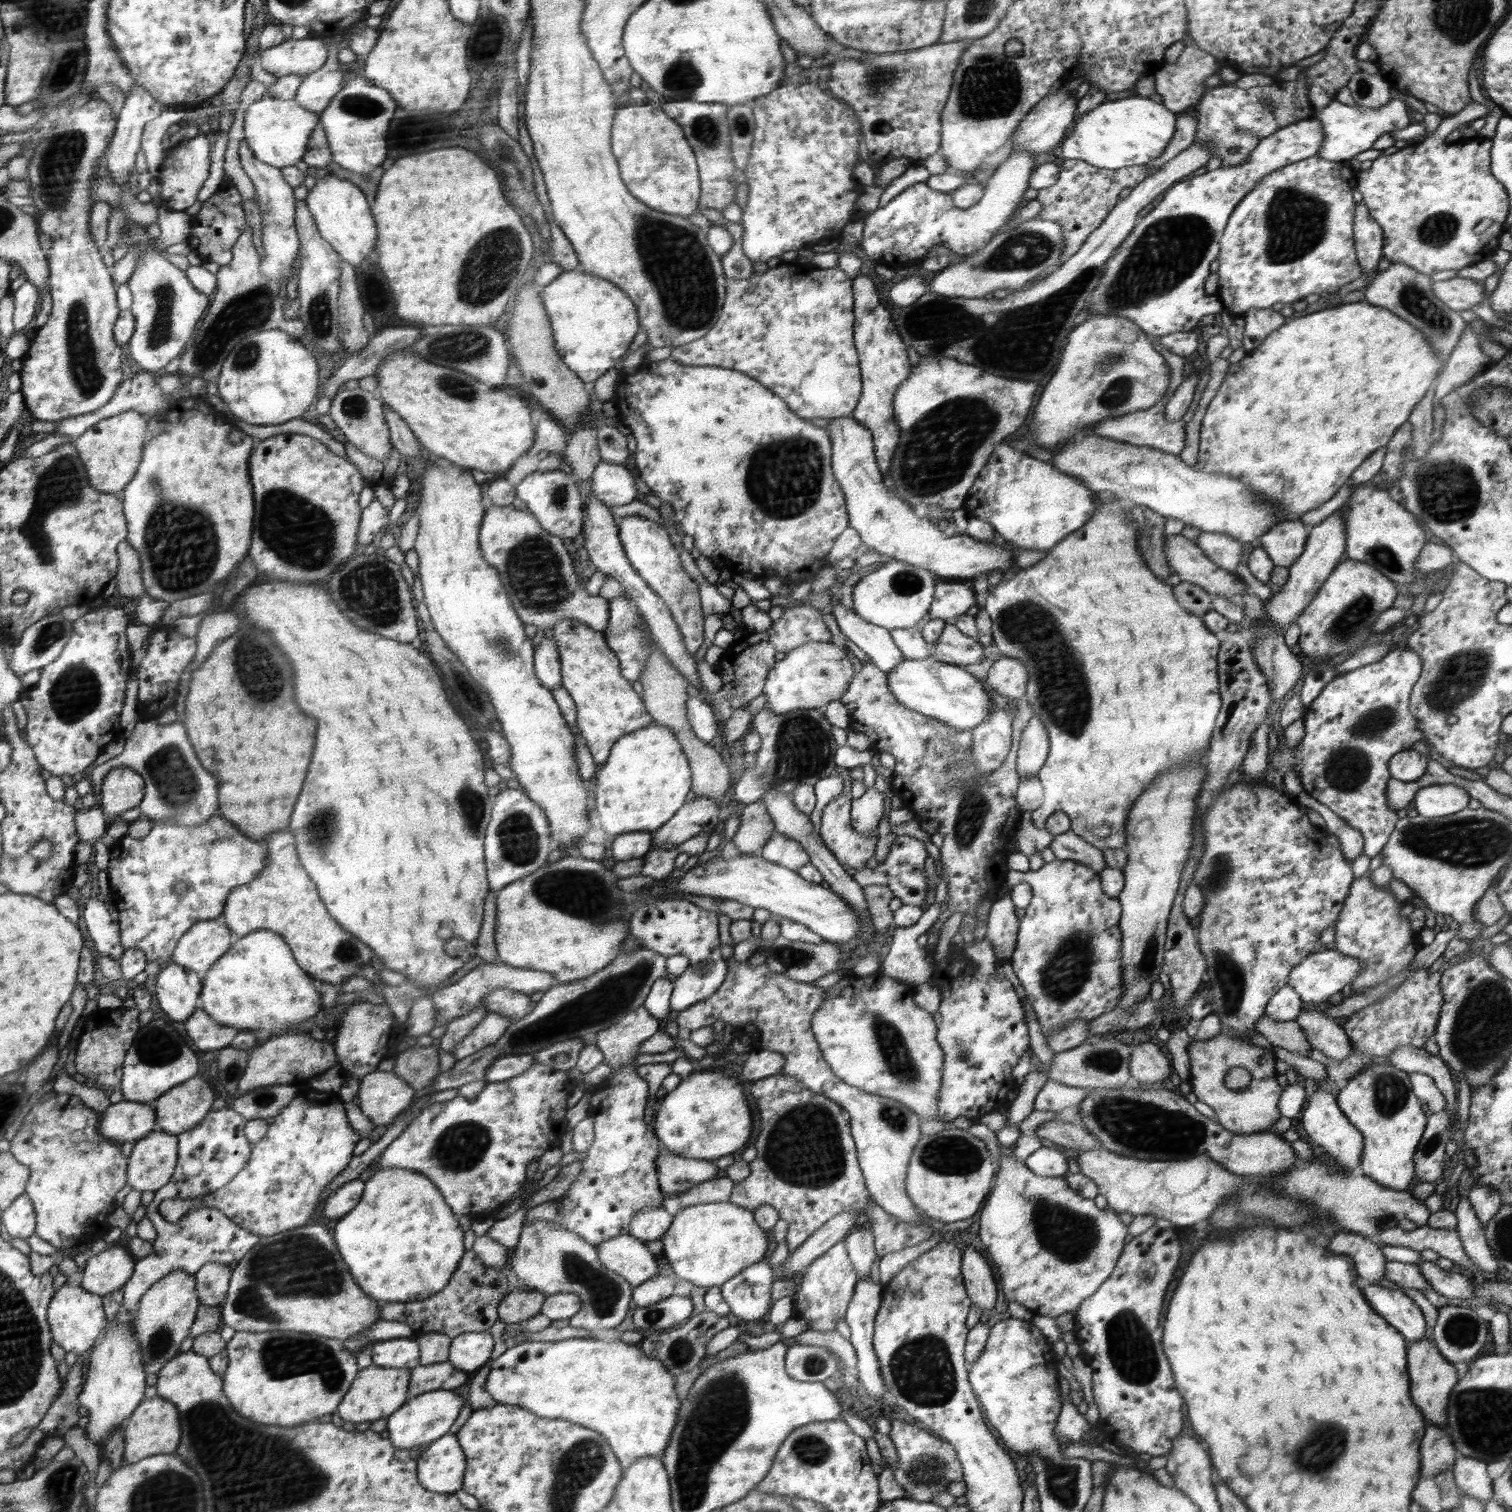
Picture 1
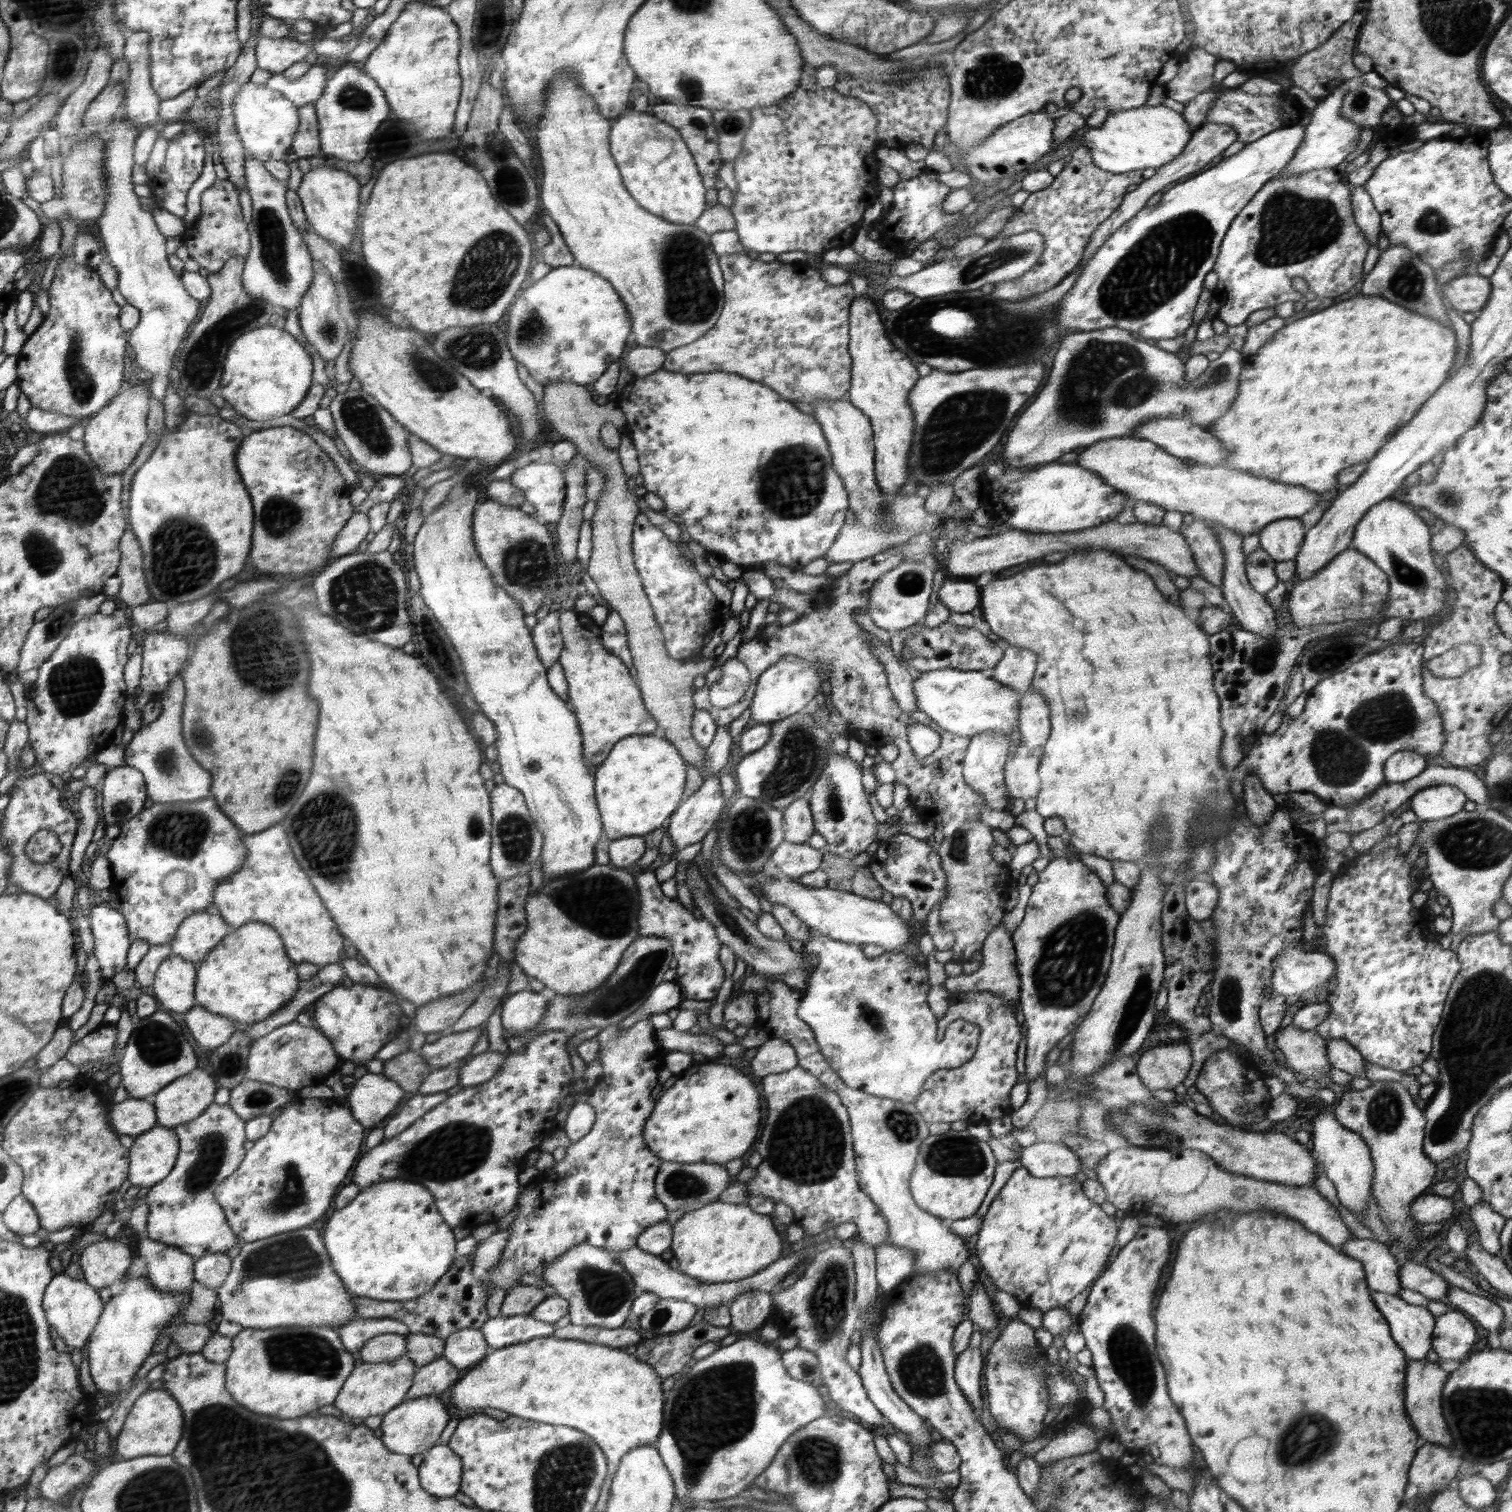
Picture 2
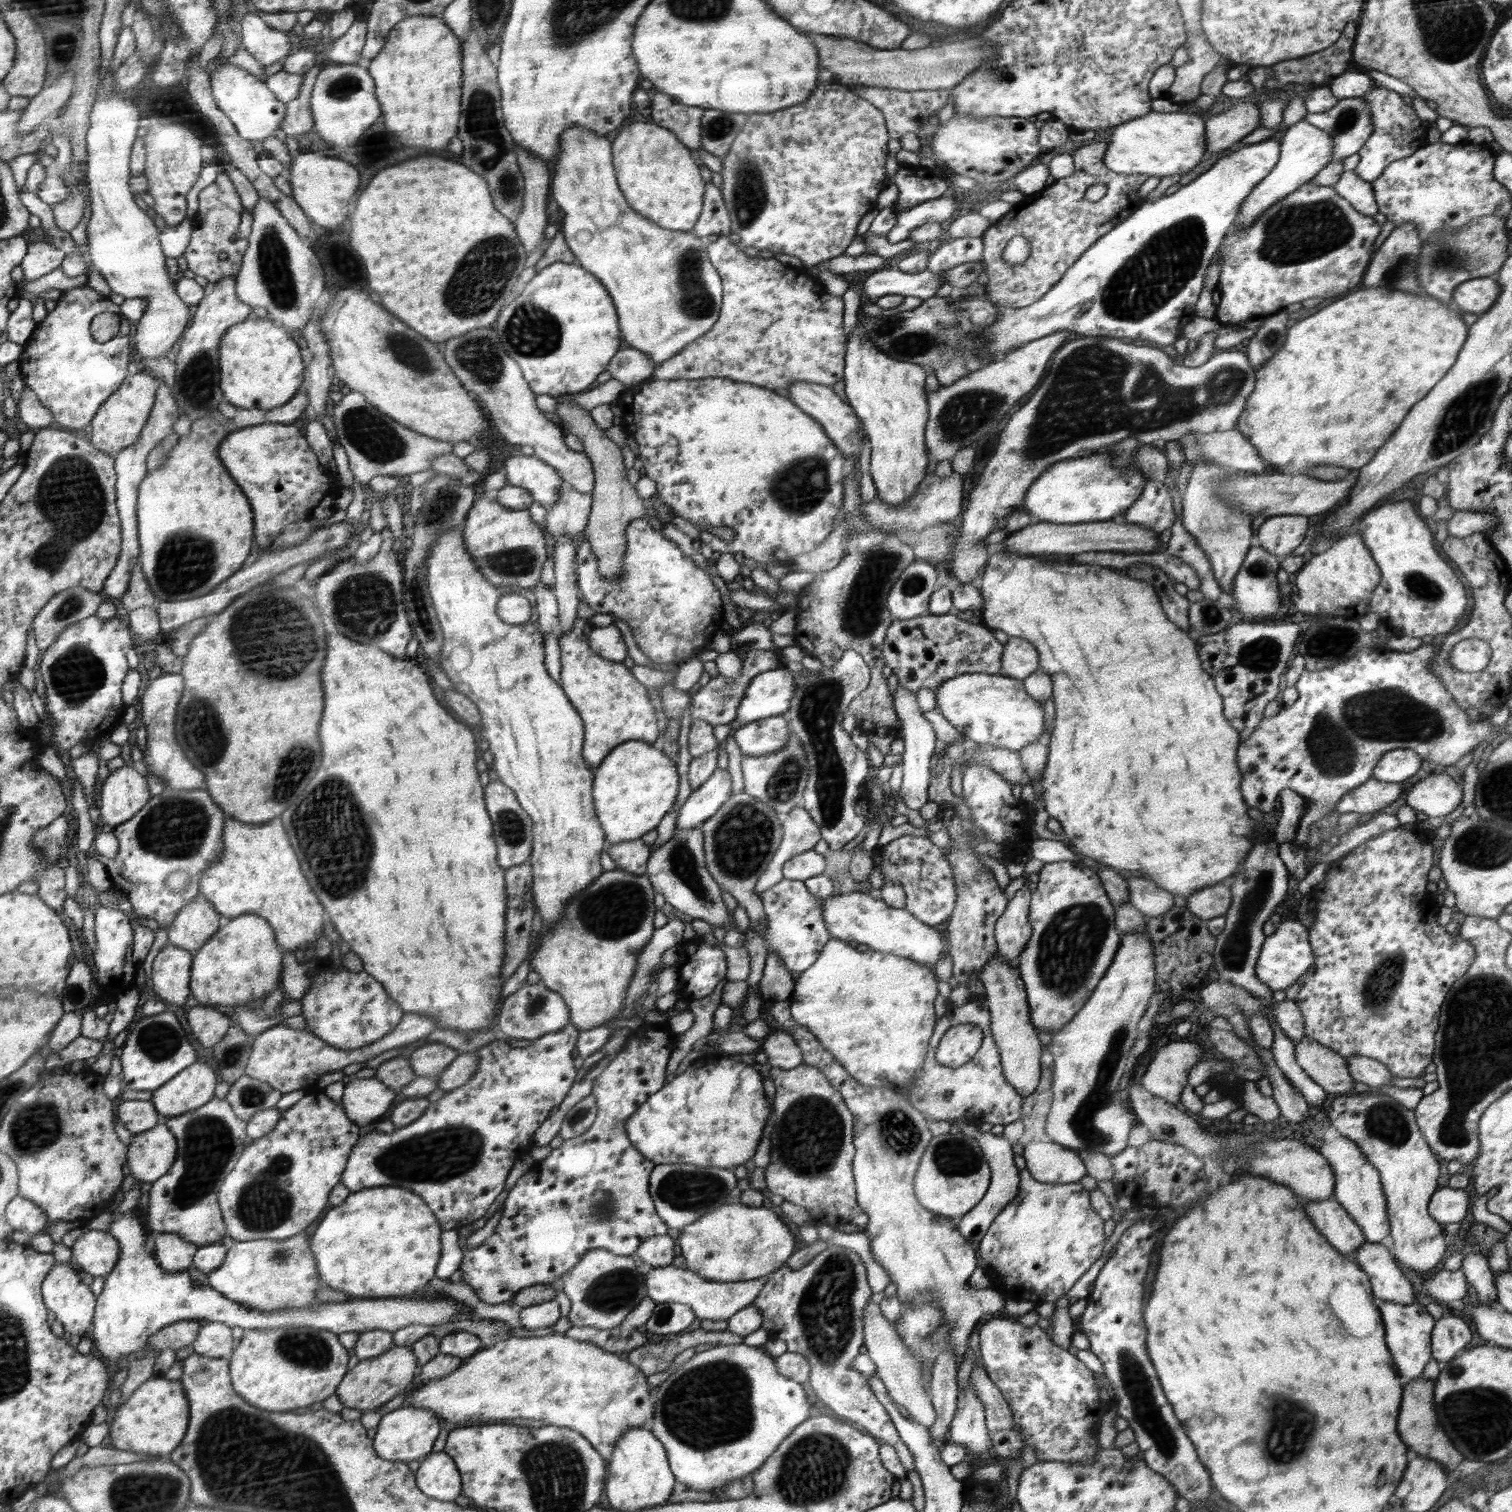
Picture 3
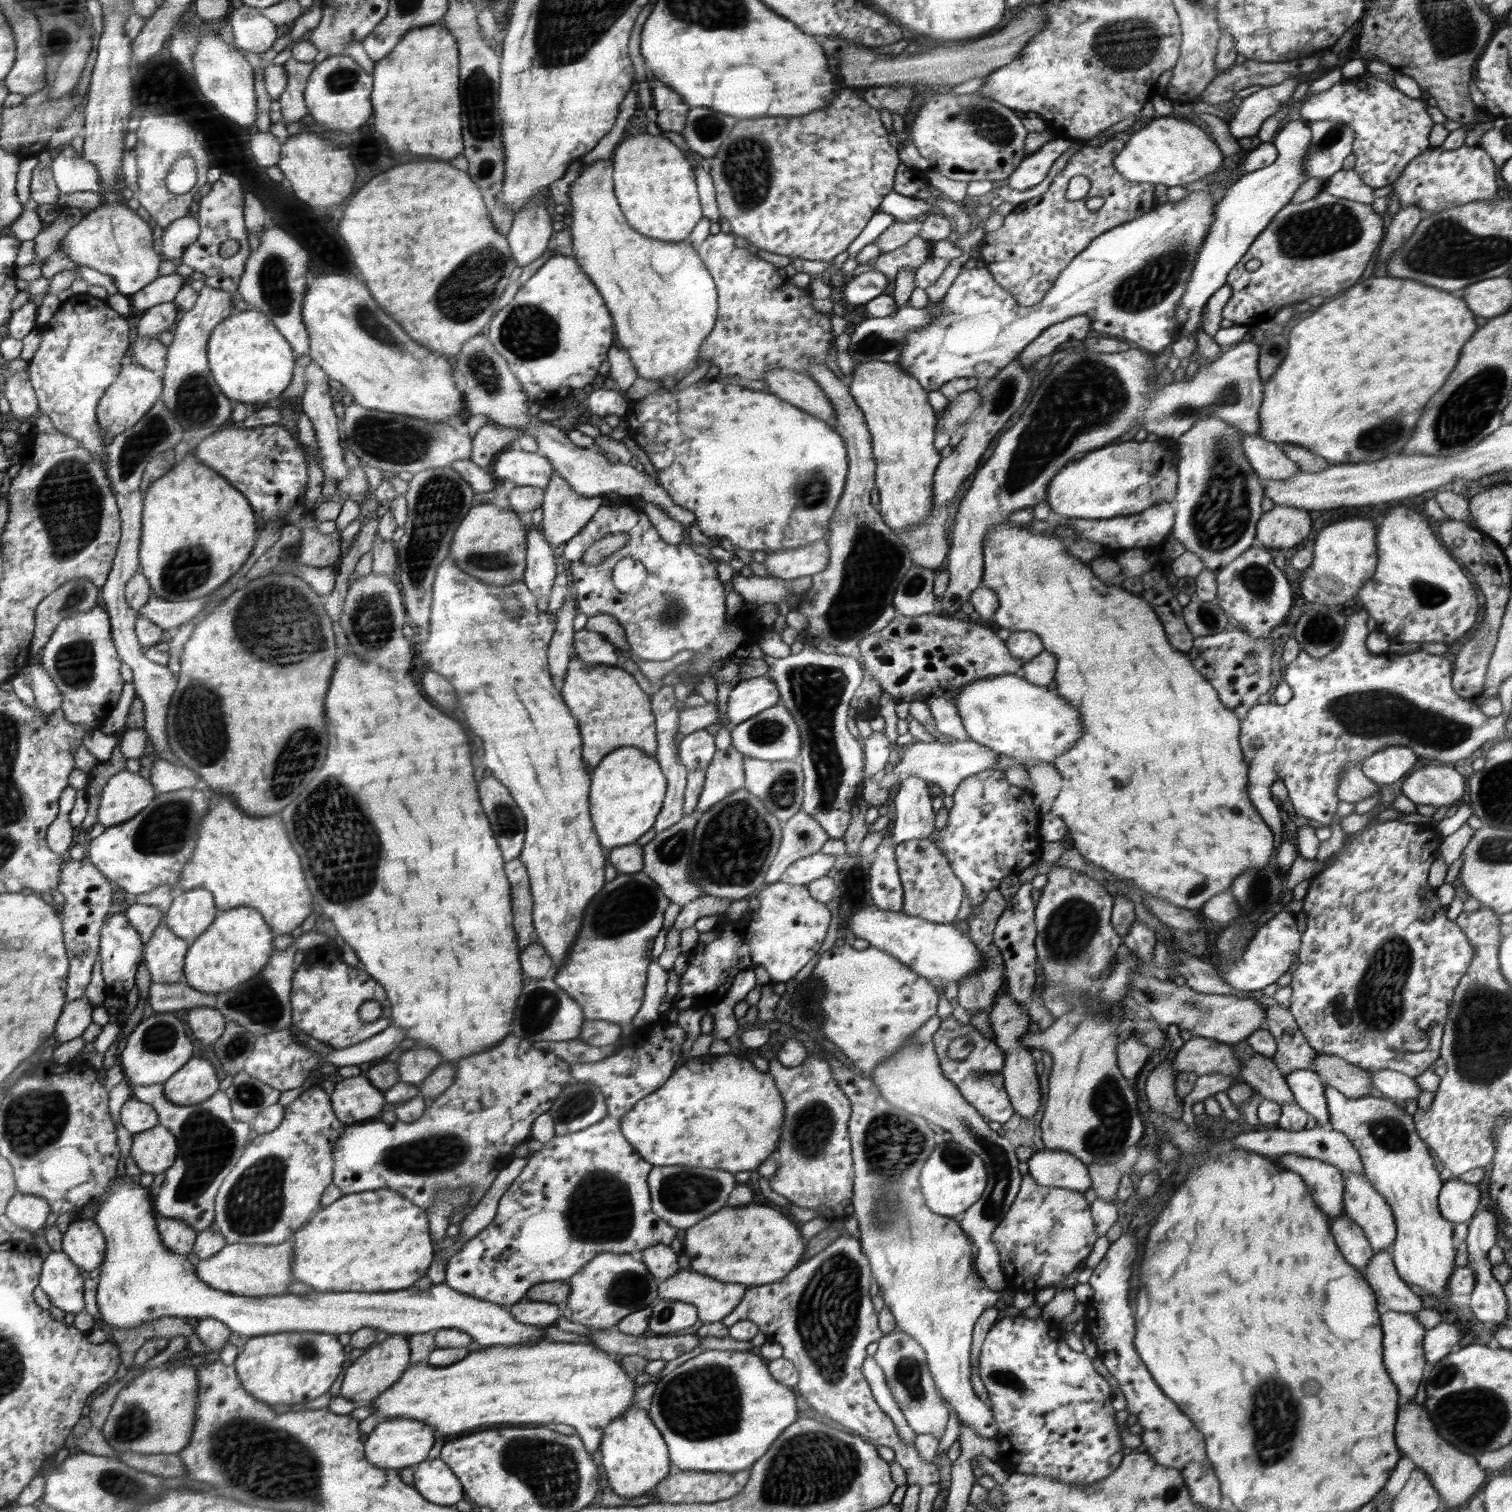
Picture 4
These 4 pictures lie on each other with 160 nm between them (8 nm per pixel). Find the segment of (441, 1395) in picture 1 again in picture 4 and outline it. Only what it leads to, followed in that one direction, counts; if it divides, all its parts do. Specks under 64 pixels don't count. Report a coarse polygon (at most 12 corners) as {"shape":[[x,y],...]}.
{"shape":[[381,1420],[367,1461],[403,1470],[424,1463],[434,1430],[420,1420]]}

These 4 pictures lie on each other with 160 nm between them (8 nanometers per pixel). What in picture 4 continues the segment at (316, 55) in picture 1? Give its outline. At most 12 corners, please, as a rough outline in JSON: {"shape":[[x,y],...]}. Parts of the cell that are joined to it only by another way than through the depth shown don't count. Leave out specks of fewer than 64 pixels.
{"shape":[[245,5],[229,15],[236,46],[260,55],[279,39],[275,22]]}

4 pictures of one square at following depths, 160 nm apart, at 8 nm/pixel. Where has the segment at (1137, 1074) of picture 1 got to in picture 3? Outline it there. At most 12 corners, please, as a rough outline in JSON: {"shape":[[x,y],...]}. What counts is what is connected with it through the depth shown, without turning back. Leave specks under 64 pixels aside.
{"shape":[[1172,1040],[1141,1086],[1175,1105],[1206,1047]]}

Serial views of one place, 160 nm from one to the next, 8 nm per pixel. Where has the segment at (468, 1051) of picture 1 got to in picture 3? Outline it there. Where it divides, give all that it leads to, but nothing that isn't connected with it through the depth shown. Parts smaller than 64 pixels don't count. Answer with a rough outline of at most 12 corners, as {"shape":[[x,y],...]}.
{"shape":[[429,1042],[410,1055],[418,1077],[439,1076],[456,1049]]}

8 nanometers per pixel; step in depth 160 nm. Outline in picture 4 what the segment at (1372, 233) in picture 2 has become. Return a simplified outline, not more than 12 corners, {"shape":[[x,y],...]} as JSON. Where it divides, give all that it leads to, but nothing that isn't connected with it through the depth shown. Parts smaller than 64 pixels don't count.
{"shape":[[1354,169],[1329,176],[1323,190],[1371,205],[1391,185],[1364,184]]}

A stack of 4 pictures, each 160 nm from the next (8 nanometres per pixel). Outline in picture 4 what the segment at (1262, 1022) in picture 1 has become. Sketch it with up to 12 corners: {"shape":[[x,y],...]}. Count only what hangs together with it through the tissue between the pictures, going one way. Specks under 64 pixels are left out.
{"shape":[[1318,1053],[1309,1068],[1347,1097],[1374,1089],[1370,1071]]}

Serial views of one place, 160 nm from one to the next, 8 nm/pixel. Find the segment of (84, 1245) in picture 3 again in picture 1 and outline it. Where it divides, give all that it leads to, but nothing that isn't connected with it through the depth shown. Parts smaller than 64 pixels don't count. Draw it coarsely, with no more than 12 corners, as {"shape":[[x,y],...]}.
{"shape":[[119,1244],[91,1256],[83,1287],[106,1296],[130,1282],[136,1256]]}

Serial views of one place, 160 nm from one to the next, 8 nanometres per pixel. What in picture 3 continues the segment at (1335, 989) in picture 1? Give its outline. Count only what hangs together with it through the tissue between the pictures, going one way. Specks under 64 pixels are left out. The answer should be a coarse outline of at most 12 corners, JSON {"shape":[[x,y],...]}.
{"shape":[[1286,920],[1260,949],[1254,974],[1286,990],[1313,969],[1309,932]]}

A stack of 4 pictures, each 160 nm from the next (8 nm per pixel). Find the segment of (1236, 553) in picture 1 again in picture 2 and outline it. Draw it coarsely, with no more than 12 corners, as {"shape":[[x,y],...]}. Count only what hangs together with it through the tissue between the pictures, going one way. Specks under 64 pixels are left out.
{"shape":[[1203,520],[1181,526],[1199,576],[1221,586],[1225,556]]}

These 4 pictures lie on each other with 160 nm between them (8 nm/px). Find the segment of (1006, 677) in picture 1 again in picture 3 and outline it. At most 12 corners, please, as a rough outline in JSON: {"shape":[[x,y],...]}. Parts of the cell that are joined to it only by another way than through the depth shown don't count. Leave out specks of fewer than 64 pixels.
{"shape":[[1008,637],[999,674],[1023,680],[1039,667],[1036,647]]}

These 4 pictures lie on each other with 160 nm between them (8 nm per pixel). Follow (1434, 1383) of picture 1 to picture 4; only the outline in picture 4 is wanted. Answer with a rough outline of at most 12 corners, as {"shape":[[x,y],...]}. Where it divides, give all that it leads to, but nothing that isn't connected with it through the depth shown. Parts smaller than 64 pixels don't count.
{"shape":[[1424,1404],[1398,1410],[1396,1444],[1448,1508],[1486,1480],[1438,1436]]}

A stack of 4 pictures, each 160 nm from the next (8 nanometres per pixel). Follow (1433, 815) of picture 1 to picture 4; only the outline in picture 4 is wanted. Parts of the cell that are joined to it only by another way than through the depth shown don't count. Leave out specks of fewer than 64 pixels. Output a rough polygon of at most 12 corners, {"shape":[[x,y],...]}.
{"shape":[[1451,764],[1414,769],[1402,794],[1415,804],[1451,806],[1465,776]]}

